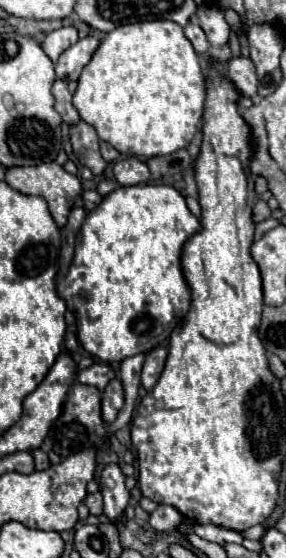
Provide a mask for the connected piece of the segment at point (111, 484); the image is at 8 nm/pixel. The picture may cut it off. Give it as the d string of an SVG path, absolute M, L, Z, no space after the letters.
M109 464L101 472L101 494L103 494L103 514L117 522L121 512L129 502L129 492L125 488L125 476L117 464Z

